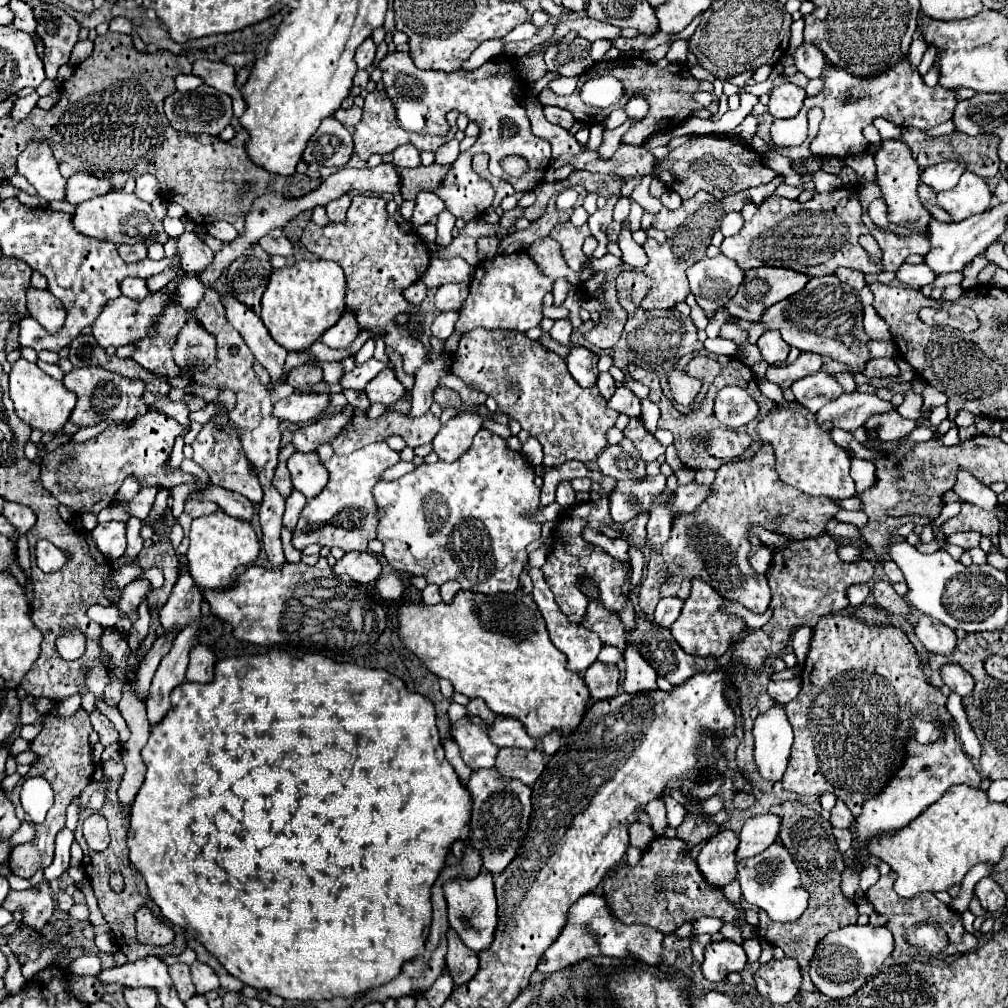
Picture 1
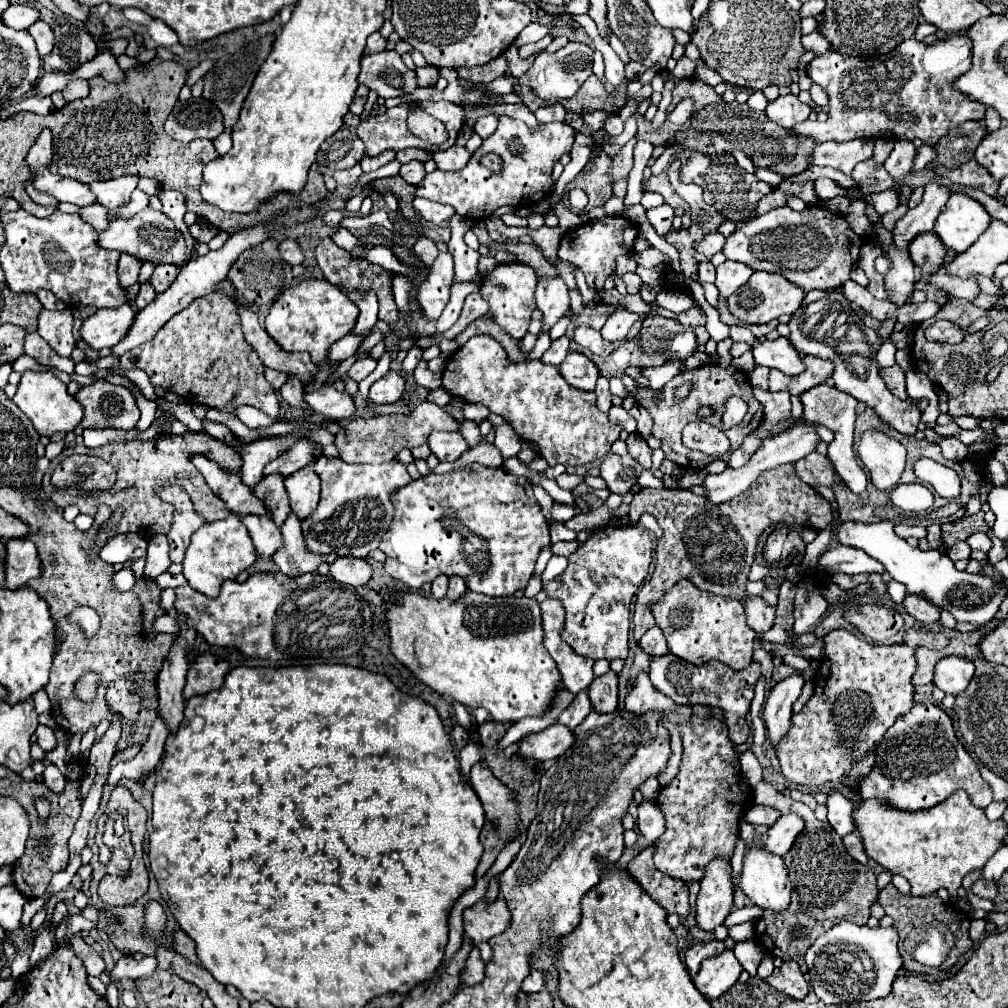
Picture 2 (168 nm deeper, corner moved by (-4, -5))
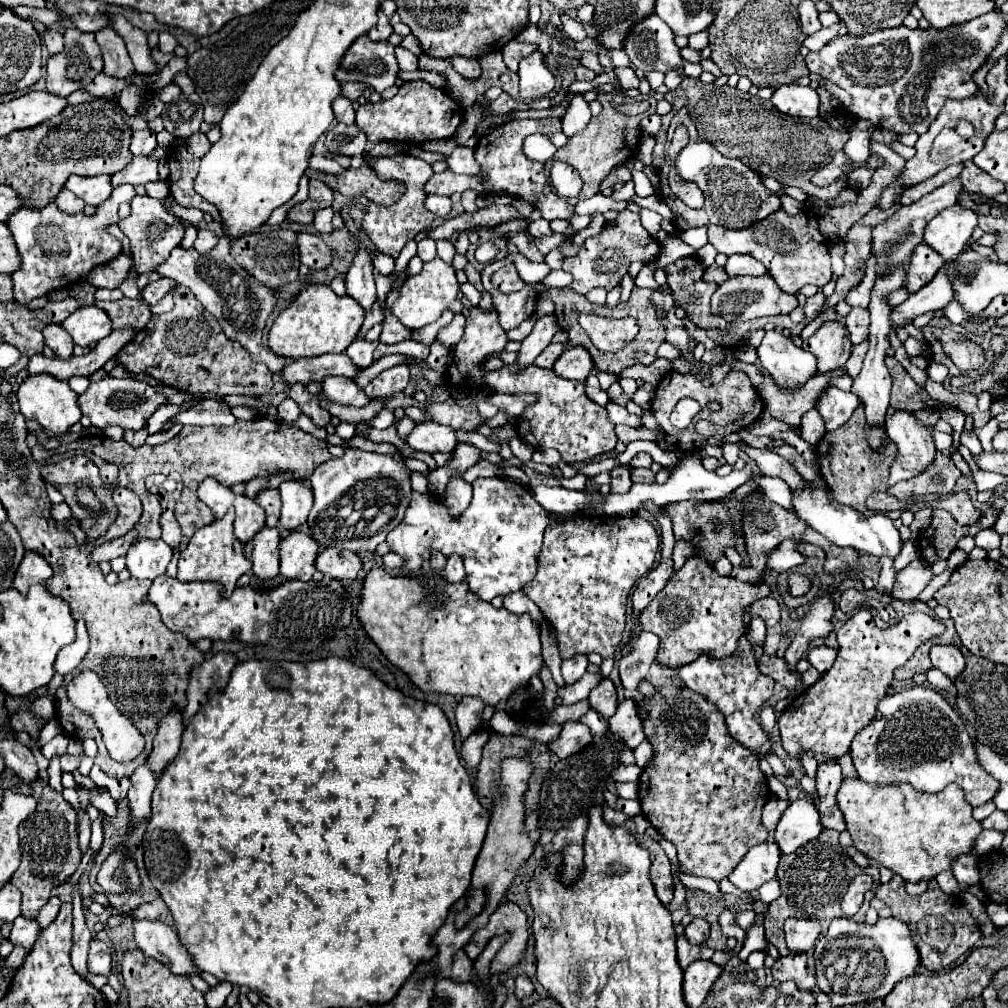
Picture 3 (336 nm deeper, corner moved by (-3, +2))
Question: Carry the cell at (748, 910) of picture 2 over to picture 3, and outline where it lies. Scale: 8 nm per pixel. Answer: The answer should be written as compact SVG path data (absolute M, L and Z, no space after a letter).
M775 877L775 881L767 881L767 885L763 885L759 891L761 891L761 901L765 901L765 903L775 901L775 899L781 895L781 889L779 889L779 879Z

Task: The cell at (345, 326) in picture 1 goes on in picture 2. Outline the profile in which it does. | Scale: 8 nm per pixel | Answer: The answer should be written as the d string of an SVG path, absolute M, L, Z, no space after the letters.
M350 294L350 300L354 300L354 304L360 308L356 326L352 328L352 334L360 336L366 330L370 330L376 324L376 316L378 316L378 302L376 302L376 294Z

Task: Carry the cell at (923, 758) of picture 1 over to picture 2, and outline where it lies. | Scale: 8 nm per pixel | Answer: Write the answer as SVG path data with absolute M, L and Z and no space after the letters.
M918 702L884 734L876 750L876 764L860 784L860 796L862 800L884 800L894 810L918 812L944 802L958 788L966 790L978 808L992 802L992 790L982 780L978 764L958 742L950 716L940 706Z

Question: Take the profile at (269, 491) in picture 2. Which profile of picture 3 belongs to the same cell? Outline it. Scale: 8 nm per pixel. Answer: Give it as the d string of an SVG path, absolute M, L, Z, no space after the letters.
M265 489L255 499L267 515L267 527L277 527L279 523L279 511L281 511L281 497L277 489Z

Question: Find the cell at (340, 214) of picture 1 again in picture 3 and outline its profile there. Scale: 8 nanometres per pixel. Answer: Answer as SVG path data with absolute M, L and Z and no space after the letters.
M319 209L319 213L315 213L315 221L313 227L317 229L317 233L331 233L331 219L333 219L333 209Z

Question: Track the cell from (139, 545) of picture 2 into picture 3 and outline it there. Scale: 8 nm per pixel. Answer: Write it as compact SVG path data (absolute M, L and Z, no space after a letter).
M143 539L135 543L127 551L127 569L135 579L149 579L153 581L155 577L163 575L169 561L171 561L173 549L165 545L165 541L157 539L157 543Z

